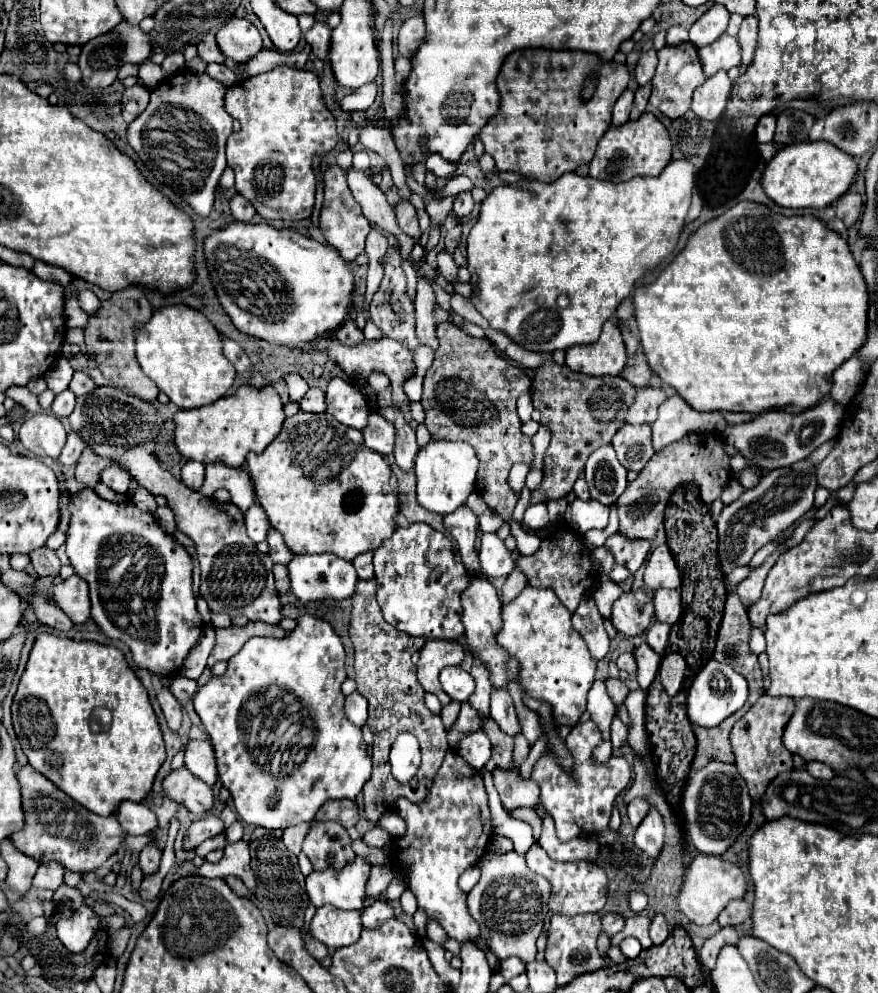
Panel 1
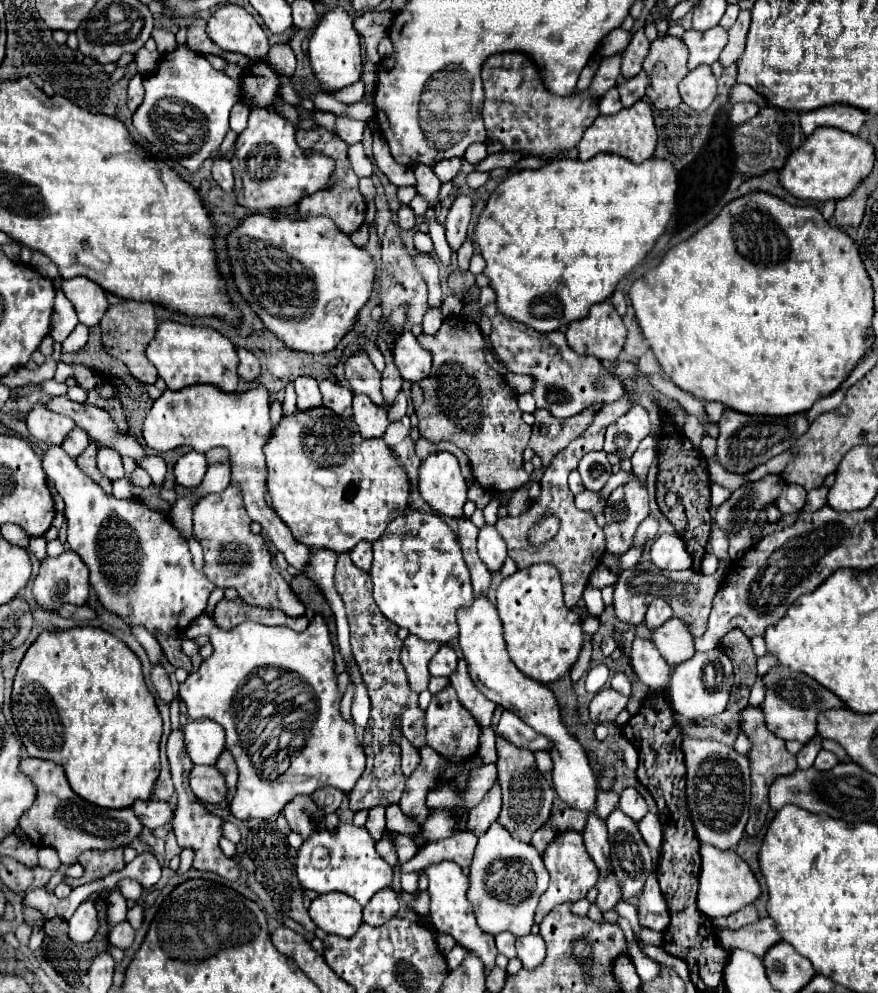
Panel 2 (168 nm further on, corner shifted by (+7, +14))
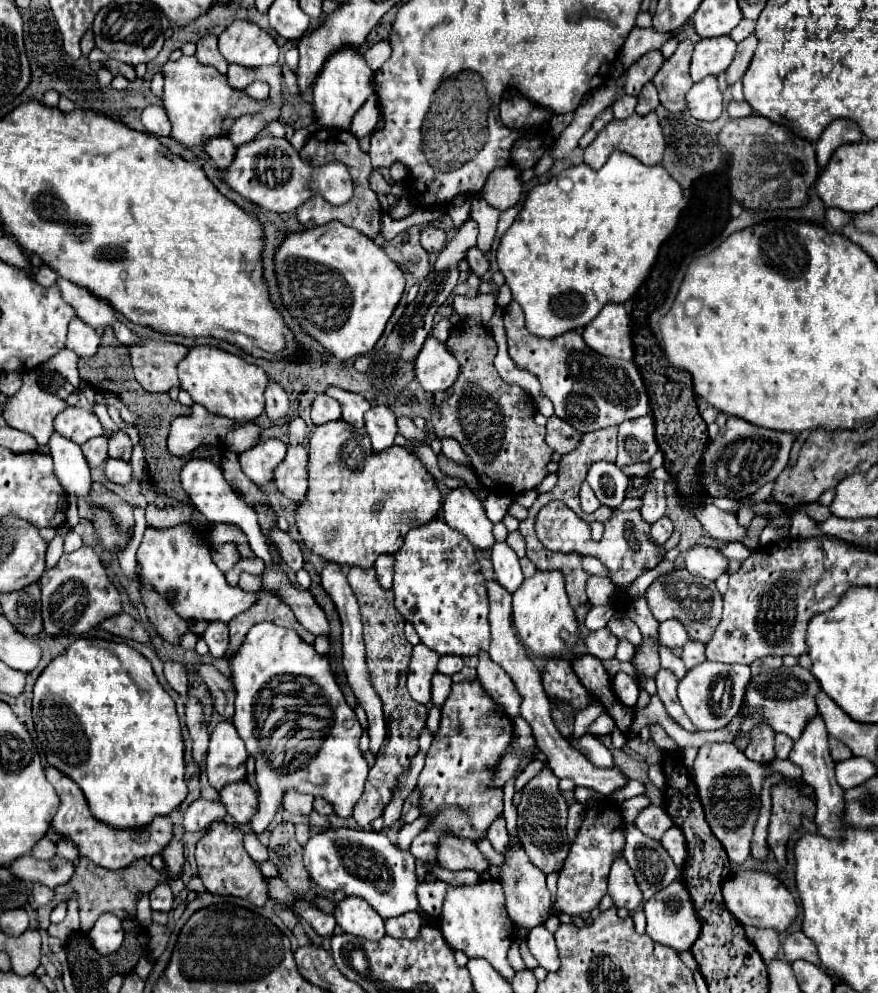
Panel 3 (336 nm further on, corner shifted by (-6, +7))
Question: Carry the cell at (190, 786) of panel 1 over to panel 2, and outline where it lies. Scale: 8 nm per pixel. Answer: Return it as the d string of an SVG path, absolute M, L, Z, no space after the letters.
M194 766L190 772L190 786L204 804L220 804L228 794L224 776L214 766Z

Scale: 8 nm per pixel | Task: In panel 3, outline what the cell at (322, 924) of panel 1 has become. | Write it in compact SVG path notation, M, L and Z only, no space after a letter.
M345 897L333 911L337 925L351 935L379 941L385 935L383 919L379 913L361 897Z

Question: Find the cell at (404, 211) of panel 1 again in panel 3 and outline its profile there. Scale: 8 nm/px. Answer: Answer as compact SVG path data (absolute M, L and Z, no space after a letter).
M425 225L421 229L421 245L425 251L441 251L447 245L447 235L435 225Z

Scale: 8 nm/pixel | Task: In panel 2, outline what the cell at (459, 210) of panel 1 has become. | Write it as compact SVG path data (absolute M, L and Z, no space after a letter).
M468 196L456 198L446 220L446 238L452 250L458 250L464 244L470 224L470 214L472 214L472 200Z

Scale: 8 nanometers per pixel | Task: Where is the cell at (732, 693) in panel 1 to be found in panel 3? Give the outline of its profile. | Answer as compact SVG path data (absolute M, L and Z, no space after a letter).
M703 661L701 665L687 671L679 681L679 701L687 717L699 731L711 731L725 727L741 709L745 687L749 685L749 667L747 665L727 665L717 661Z

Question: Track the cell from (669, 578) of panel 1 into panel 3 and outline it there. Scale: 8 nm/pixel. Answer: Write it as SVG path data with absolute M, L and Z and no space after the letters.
M691 545L683 551L683 565L693 577L705 577L709 581L715 581L721 573L725 573L727 559L723 553L711 547Z

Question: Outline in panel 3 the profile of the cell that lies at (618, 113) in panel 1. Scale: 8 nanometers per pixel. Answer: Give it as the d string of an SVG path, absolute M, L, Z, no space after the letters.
M623 93L623 95L611 105L615 119L627 119L627 117L635 111L635 105L637 105L637 99Z

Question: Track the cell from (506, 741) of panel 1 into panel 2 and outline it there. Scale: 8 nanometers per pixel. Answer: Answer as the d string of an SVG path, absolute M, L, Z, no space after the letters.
M496 740L498 750L498 782L502 788L502 812L498 822L520 842L530 844L532 834L550 818L554 790L536 768L534 752L528 748L516 748L506 740Z

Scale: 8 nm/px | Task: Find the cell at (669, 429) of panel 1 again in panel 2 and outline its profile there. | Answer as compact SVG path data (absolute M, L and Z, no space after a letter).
M648 436L640 442L638 452L630 458L632 470L642 484L646 484L646 476L650 466L654 466L654 460L656 460L656 436Z

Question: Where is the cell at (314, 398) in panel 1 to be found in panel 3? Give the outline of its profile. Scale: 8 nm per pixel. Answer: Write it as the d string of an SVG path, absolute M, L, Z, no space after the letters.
M317 395L313 405L311 405L311 421L315 425L327 423L327 421L335 421L341 417L339 411L339 403L327 395Z

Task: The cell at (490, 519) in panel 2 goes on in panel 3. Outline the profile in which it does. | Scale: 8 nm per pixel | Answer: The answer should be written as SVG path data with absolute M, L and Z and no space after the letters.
M518 530L511 532L508 535L506 542L520 559L526 556L526 543Z

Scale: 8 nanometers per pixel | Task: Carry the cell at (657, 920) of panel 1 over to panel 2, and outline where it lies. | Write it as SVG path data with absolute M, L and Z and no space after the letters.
M648 876L646 886L638 898L638 920L642 928L650 928L656 932L664 932L670 924L670 914L666 908L666 900L662 896L660 884L656 880L656 876Z

